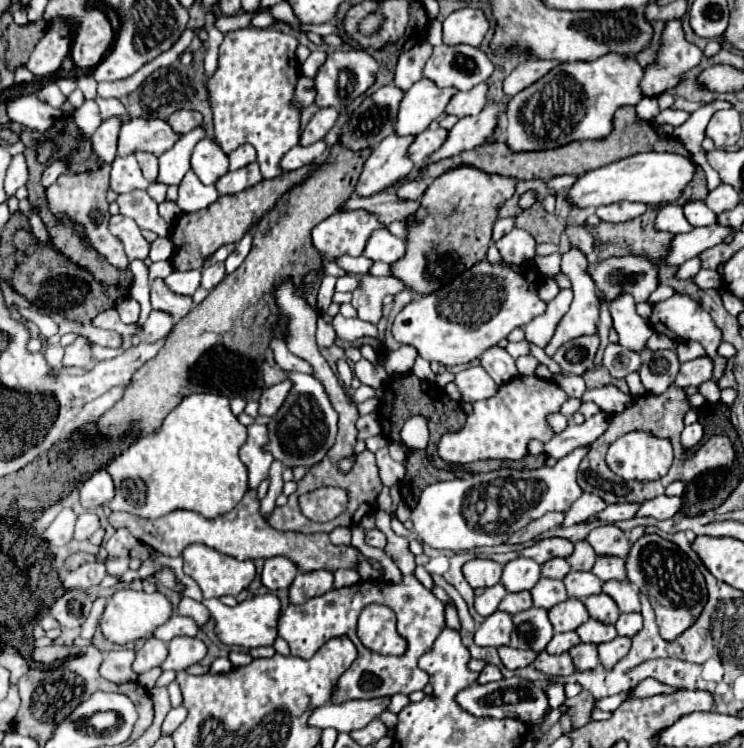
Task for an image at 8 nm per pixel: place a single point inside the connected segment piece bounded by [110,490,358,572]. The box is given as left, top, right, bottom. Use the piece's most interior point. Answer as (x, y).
(243, 533)

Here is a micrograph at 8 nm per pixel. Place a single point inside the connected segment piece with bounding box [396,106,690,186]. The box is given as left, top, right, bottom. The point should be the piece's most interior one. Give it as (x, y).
(631, 135)

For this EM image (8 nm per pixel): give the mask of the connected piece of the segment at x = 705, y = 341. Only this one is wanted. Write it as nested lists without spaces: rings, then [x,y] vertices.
[[[676,292],[672,298],[664,300],[664,302],[658,302],[652,310],[652,316],[648,318],[648,322],[652,324],[652,328],[676,342],[698,342],[704,346],[706,354],[712,358],[714,362],[714,372],[712,372],[712,382],[720,382],[722,376],[724,376],[724,370],[726,370],[726,364],[728,360],[724,356],[718,354],[718,346],[722,342],[722,330],[714,324],[714,320],[708,316],[708,312],[690,296],[686,294],[680,294]]]

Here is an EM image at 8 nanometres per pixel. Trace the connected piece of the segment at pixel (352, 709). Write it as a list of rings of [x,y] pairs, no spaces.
[[[390,696],[376,700],[348,700],[342,704],[326,704],[312,712],[308,724],[316,728],[336,728],[338,732],[352,732],[368,726],[374,718],[388,710]]]

